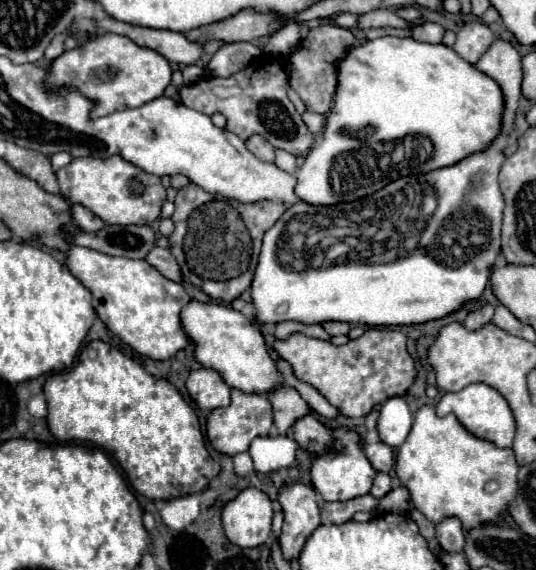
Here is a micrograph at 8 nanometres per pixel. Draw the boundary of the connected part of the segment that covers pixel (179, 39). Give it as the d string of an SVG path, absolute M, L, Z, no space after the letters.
M106 17L104 21L98 21L98 27L104 31L112 31L118 35L126 35L132 41L136 41L142 47L154 49L160 55L164 55L168 61L178 65L192 65L204 55L204 47L196 43L188 43L184 33L174 31L160 31L160 29L146 29L146 27L134 27L116 19Z

